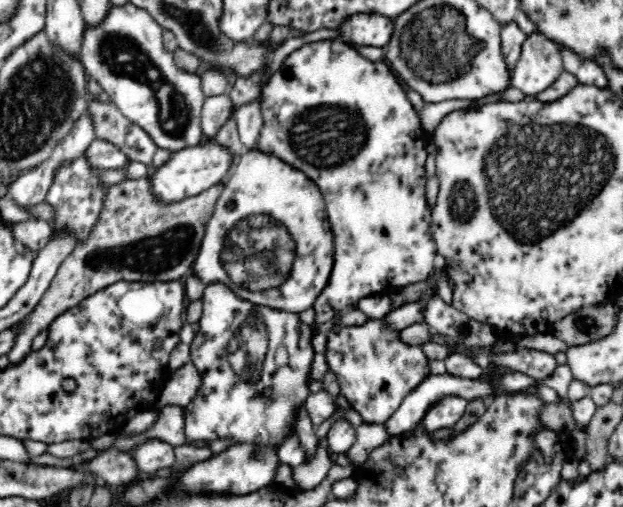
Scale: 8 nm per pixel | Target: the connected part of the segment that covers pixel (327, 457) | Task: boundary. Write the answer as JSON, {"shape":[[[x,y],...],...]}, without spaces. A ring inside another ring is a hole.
{"shape":[[[324,444],[316,451],[316,457],[312,463],[303,463],[293,468],[293,476],[301,491],[318,487],[334,465],[334,455],[331,454]]]}

